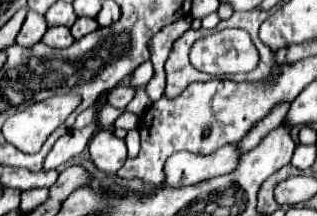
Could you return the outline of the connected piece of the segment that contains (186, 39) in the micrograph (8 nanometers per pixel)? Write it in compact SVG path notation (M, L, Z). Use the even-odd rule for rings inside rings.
M189 29L185 31L183 37L179 37L175 41L173 53L169 55L167 63L165 63L165 71L167 71L167 87L165 93L167 97L177 97L189 83L193 81L207 81L211 79L207 73L197 71L191 63L189 63L189 49L191 45L201 39L201 35L209 35L207 29Z

